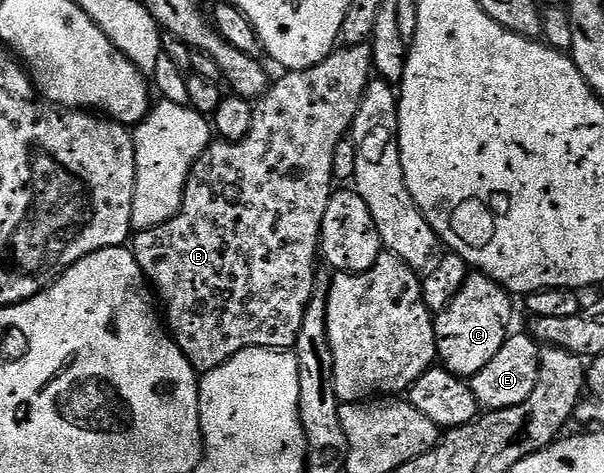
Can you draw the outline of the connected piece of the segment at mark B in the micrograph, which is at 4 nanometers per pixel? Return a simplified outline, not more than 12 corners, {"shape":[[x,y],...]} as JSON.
{"shape":[[370,46],[287,71],[133,239],[196,371],[298,344]]}

